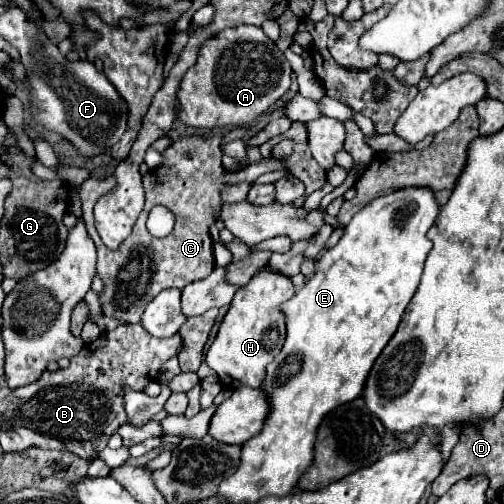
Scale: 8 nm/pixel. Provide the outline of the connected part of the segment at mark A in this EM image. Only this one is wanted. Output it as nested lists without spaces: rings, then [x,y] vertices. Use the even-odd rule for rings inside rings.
[[[228,28],[202,44],[198,62],[180,82],[180,110],[176,118],[190,128],[224,128],[254,122],[266,114],[288,90],[292,68],[284,52],[270,40],[262,28]]]

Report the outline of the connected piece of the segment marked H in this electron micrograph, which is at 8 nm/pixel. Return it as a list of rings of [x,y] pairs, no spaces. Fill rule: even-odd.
[[[270,266],[254,274],[250,284],[238,288],[226,316],[220,322],[218,334],[206,352],[206,364],[218,374],[224,388],[258,388],[262,384],[266,376],[266,366],[282,350],[286,338],[286,316],[280,306],[294,294],[296,286],[292,284],[290,276],[274,272]]]

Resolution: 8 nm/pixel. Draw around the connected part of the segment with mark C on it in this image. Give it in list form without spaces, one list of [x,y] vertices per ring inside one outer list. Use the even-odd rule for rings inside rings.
[[[190,136],[190,138],[182,138],[178,142],[174,142],[162,156],[162,164],[156,168],[156,170],[150,170],[148,176],[144,176],[144,190],[146,190],[146,206],[142,210],[142,214],[138,216],[136,224],[134,224],[134,230],[132,230],[132,236],[128,236],[122,246],[118,250],[110,250],[102,244],[96,228],[94,228],[94,214],[92,214],[92,208],[96,204],[96,200],[108,192],[114,184],[114,178],[108,178],[108,180],[94,180],[94,178],[88,178],[80,190],[78,190],[78,196],[82,200],[82,212],[84,212],[84,224],[88,228],[88,234],[90,238],[94,240],[96,244],[96,250],[98,250],[98,276],[104,280],[104,294],[100,296],[102,300],[102,310],[106,316],[110,318],[118,318],[122,322],[128,322],[128,324],[136,324],[140,322],[142,318],[142,312],[146,308],[146,304],[158,294],[162,292],[164,288],[184,288],[186,284],[190,282],[196,282],[196,280],[202,280],[206,278],[212,270],[214,270],[214,254],[212,254],[212,238],[210,238],[210,224],[214,224],[218,220],[218,208],[222,208],[222,188],[226,188],[226,184],[240,184],[240,182],[254,182],[260,174],[266,174],[266,172],[274,172],[274,170],[280,170],[282,164],[278,164],[276,160],[260,160],[256,164],[250,164],[246,166],[244,170],[238,170],[238,172],[228,172],[222,168],[222,150],[220,150],[220,142],[222,142],[222,136]],[[156,204],[164,204],[168,206],[174,214],[176,214],[176,224],[174,224],[174,230],[164,236],[164,238],[156,238],[152,236],[148,230],[146,230],[146,216],[150,212],[152,206]]]

